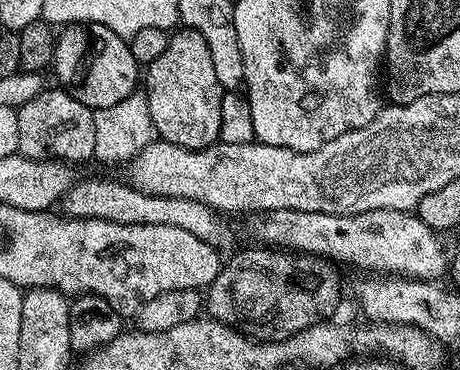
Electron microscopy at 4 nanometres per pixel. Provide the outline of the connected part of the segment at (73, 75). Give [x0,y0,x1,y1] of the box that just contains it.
[51,22,139,112]

